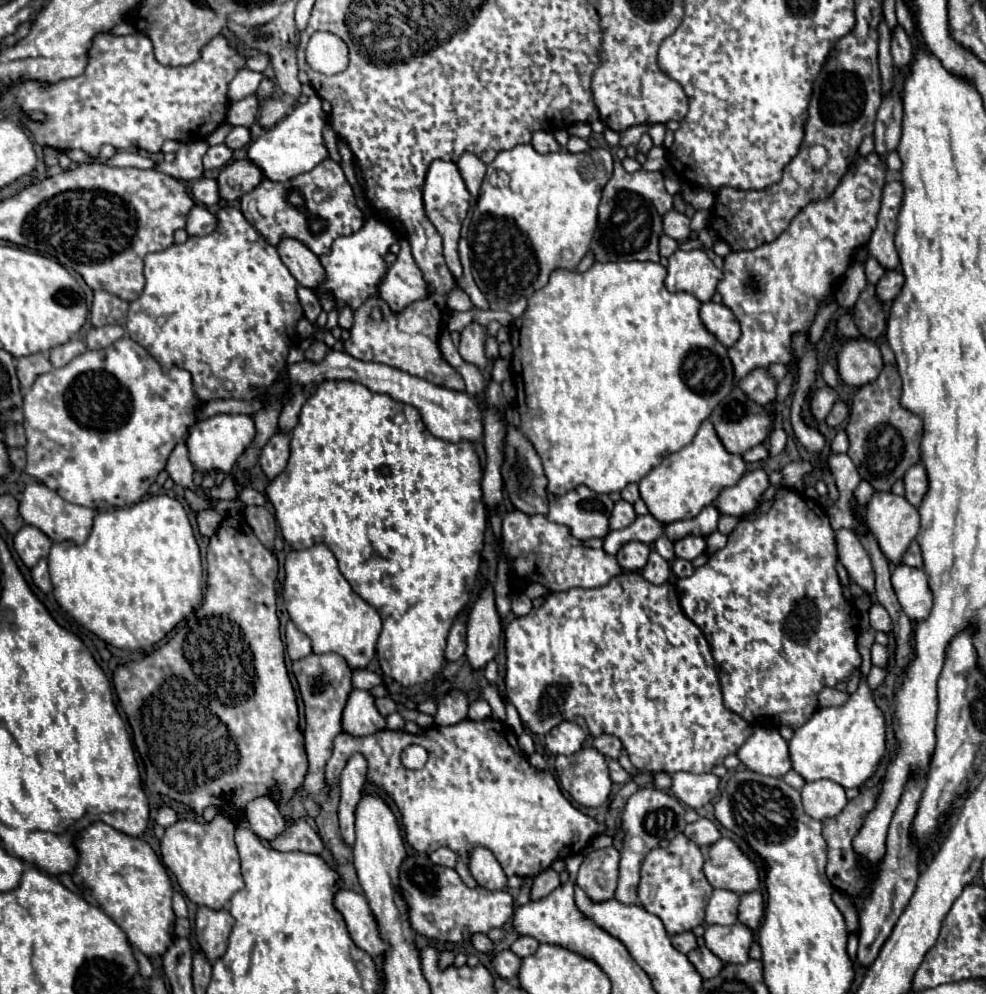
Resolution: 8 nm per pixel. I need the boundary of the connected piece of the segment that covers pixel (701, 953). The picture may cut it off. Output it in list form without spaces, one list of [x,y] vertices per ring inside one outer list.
[[[699,946],[695,948],[691,954],[687,954],[689,962],[697,968],[697,972],[703,976],[703,978],[713,978],[721,972],[723,968],[723,962],[717,960],[717,956],[707,948],[707,946]]]

